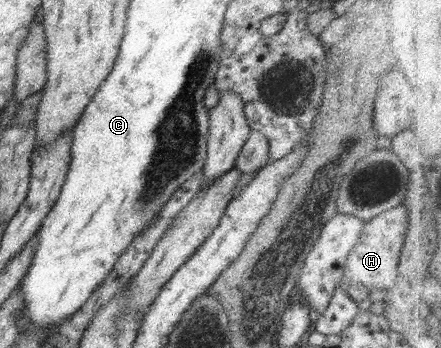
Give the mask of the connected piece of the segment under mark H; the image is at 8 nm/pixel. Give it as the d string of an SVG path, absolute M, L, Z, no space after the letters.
M403 203L366 222L358 242L347 256L343 277L338 287L346 289L347 286L361 284L368 290L374 288L390 290L390 286L394 286L398 278L398 258L400 253L407 249L408 231L411 228L413 226L410 224L409 208Z

